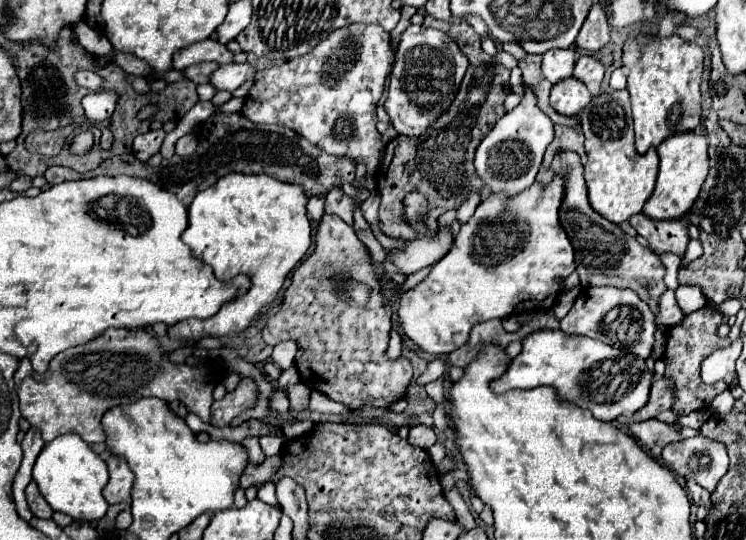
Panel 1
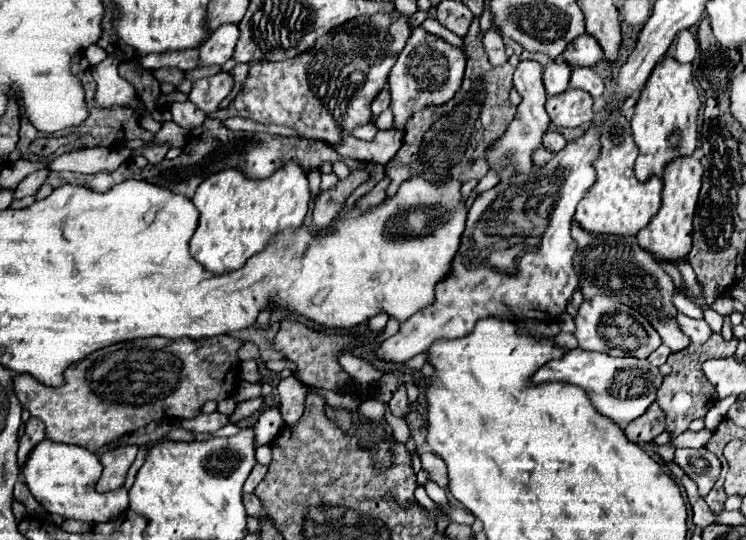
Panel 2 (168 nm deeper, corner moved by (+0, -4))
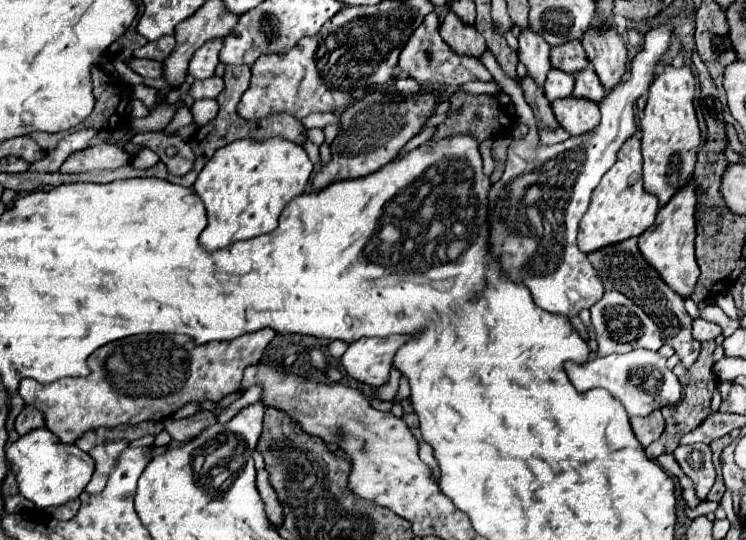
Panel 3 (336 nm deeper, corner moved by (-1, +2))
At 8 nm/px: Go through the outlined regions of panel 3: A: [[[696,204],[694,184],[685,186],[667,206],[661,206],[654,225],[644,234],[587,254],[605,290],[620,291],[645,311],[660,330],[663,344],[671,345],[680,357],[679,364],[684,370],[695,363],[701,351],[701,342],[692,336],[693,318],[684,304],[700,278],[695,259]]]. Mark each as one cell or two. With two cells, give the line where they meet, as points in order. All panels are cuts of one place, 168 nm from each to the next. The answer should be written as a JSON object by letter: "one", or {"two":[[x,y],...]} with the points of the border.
{"A":{"two":[[637,237],[637,249],[643,256],[643,259],[656,272],[658,277],[683,300]]}}

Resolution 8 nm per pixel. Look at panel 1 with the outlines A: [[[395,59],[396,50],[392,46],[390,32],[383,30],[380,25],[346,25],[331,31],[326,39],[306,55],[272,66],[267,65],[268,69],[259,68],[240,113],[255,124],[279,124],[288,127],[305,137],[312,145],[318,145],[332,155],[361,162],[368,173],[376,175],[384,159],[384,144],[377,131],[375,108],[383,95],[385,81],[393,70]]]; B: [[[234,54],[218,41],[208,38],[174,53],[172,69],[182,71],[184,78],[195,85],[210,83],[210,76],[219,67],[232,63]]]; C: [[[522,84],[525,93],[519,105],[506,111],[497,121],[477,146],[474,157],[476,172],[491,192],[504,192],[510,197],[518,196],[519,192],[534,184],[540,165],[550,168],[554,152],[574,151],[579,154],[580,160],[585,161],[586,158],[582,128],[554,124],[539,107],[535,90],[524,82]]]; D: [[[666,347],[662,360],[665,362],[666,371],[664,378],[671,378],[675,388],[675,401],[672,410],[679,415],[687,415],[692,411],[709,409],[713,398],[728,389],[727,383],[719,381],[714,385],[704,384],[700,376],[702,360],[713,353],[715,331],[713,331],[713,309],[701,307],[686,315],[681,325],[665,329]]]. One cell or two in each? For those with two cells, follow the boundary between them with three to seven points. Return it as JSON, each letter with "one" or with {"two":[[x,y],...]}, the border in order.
{"A":"one","B":{"two":[[218,65],[213,61],[204,61],[189,64],[181,70]]},"C":{"two":[[554,124],[553,137],[543,154],[542,163]]},"D":"one"}

